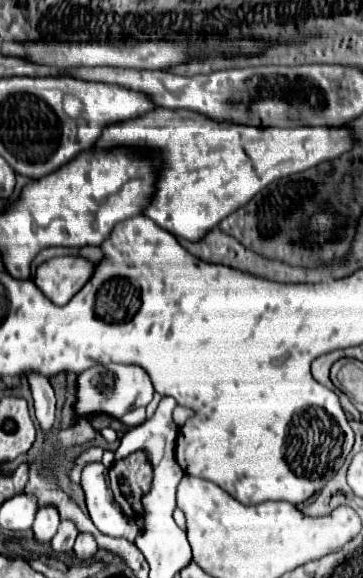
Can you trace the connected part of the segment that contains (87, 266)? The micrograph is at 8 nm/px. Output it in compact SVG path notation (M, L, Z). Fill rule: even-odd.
M54 257L38 265L34 283L56 305L66 305L94 275L96 263L84 257Z

